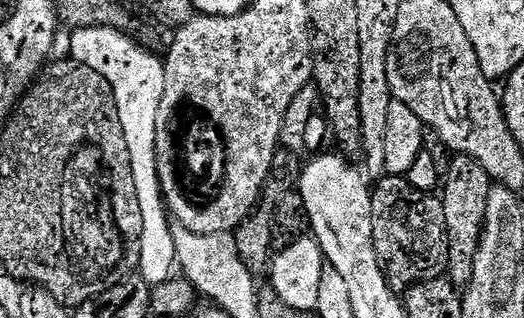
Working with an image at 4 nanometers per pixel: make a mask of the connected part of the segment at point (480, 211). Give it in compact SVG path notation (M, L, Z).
M451 155L450 165L444 169L440 199L444 206L444 222L450 243L448 276L455 285L465 286L470 282L474 256L478 253L478 239L482 236L482 227L486 221L486 207L491 187L490 175L486 173L484 166L480 166L480 162L467 156Z

